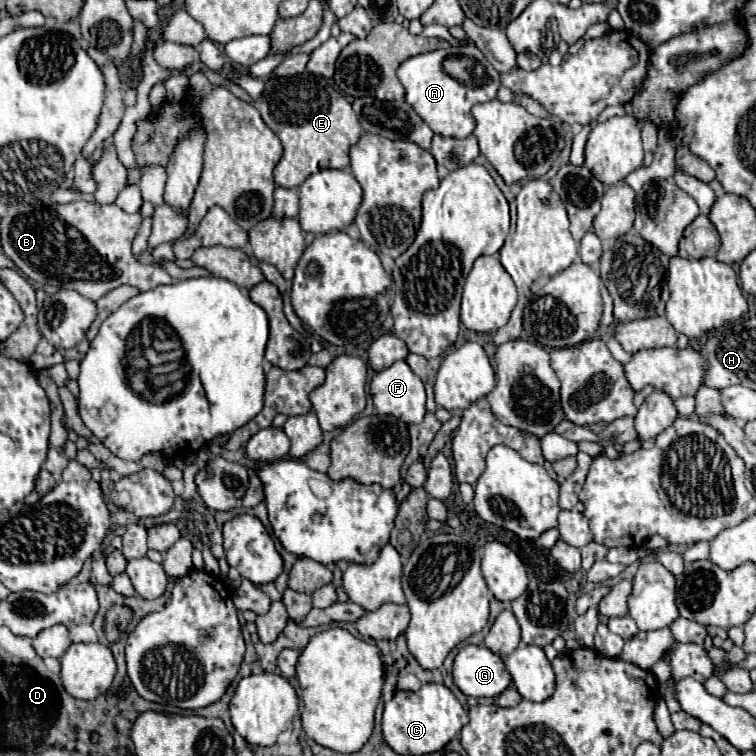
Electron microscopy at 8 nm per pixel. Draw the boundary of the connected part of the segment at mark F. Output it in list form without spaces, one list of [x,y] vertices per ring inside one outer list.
[[[395,361],[371,379],[371,397],[377,411],[383,415],[395,415],[405,423],[421,423],[425,417],[425,387],[405,361]]]

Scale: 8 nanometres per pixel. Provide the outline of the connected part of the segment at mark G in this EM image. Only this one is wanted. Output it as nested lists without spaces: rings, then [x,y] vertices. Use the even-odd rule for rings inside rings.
[[[483,645],[463,647],[453,661],[453,681],[467,697],[497,697],[511,683],[499,655]]]

